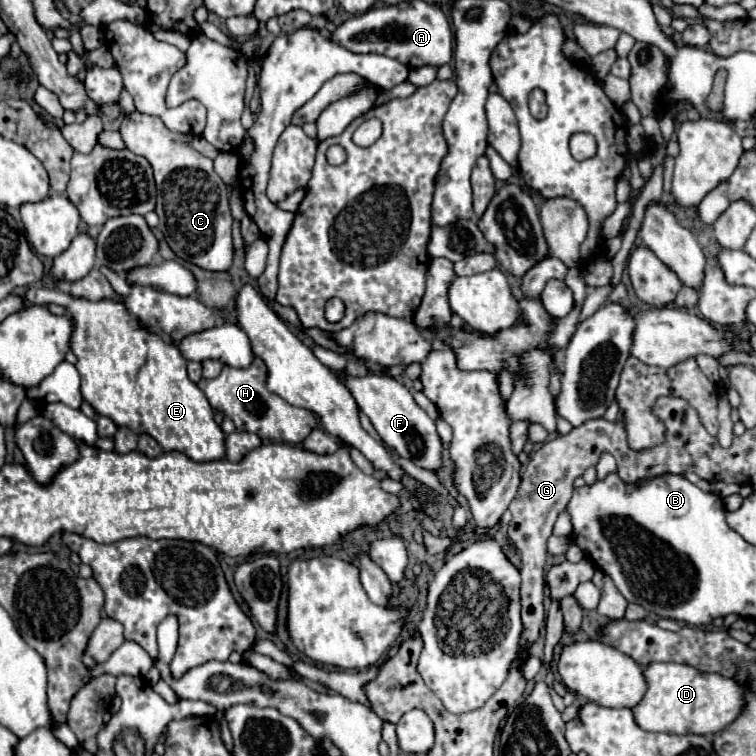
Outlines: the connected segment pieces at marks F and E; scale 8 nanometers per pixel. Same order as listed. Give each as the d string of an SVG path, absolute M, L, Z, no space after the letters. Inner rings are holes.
M370 373L366 377L348 377L344 375L346 387L350 387L350 393L354 395L358 407L370 417L374 429L378 435L394 447L404 459L410 459L414 465L428 469L428 471L440 471L442 469L442 441L436 431L434 419L428 417L428 413L416 405L412 393L396 379L388 375L376 375Z
M28 289L24 295L34 305L48 305L58 303L68 307L70 317L74 319L74 333L72 333L72 351L78 357L78 371L82 377L82 395L84 399L96 409L98 415L110 417L118 427L128 427L136 435L150 435L154 437L162 451L180 451L192 461L204 463L204 461L218 461L226 457L226 445L224 445L224 431L214 421L214 411L204 395L204 391L188 379L186 373L186 359L180 355L176 345L170 341L164 341L160 335L142 329L140 323L126 311L126 307L120 301L88 301L88 299L76 299L68 293L62 293L58 289Z

